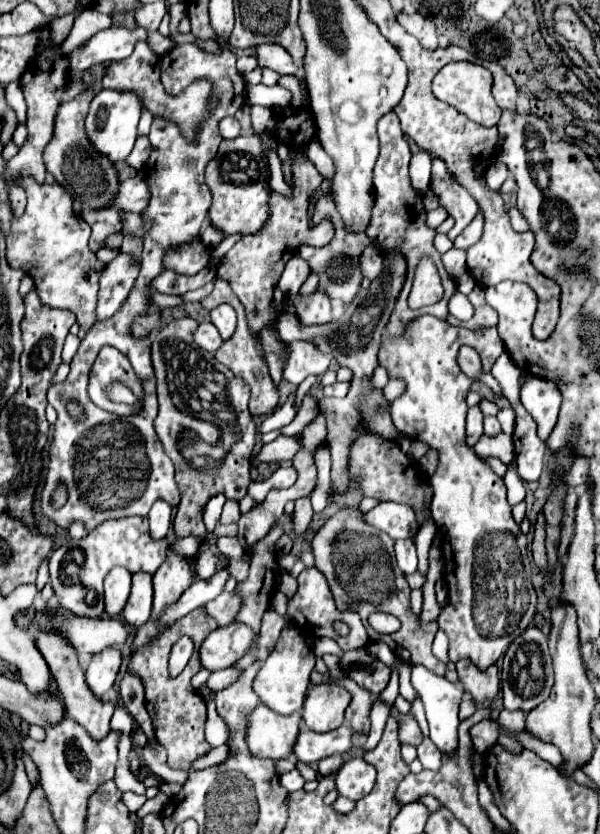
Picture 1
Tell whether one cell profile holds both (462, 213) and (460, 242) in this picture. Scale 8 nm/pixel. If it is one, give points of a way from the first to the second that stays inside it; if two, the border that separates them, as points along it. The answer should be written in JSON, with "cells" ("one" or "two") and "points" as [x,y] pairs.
{"cells":"two","points":[[453,240],[456,239],[464,231],[464,229],[472,223],[472,220],[475,218],[476,214],[480,210]]}

